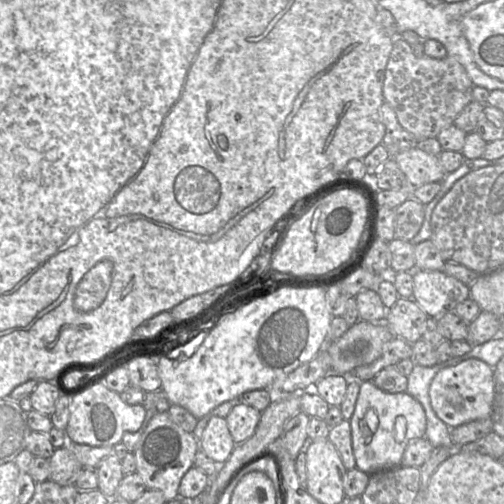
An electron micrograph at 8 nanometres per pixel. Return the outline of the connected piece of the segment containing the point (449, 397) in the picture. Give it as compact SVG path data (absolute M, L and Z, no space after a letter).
M471 358L440 370L430 384L429 396L436 415L452 429L491 417L494 392L494 368L481 359Z

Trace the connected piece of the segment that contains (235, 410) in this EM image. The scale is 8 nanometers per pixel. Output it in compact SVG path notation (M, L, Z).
M237 402L234 404L226 421L235 444L242 443L252 437L261 414L262 412L250 405Z

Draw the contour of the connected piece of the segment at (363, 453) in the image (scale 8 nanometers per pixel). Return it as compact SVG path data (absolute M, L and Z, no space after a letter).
M373 381L360 383L355 410L349 421L356 468L368 475L400 466L409 442L425 437L427 426L425 410L414 397L407 392L385 392Z

